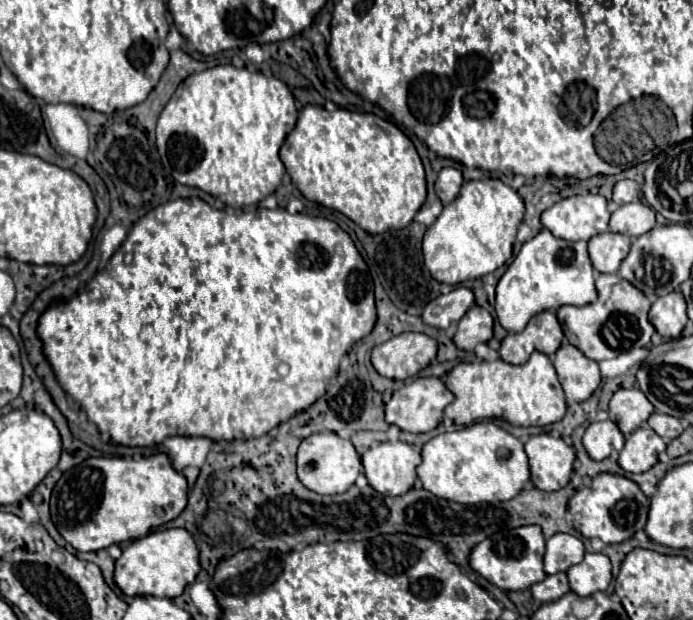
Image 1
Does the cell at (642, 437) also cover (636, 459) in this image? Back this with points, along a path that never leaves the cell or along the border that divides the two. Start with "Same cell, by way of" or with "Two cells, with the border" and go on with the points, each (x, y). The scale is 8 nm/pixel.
Same cell, by way of (639, 448)

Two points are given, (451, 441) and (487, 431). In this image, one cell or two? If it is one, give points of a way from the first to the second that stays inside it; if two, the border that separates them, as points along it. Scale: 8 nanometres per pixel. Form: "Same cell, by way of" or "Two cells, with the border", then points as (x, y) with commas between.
Same cell, by way of (469, 435)

